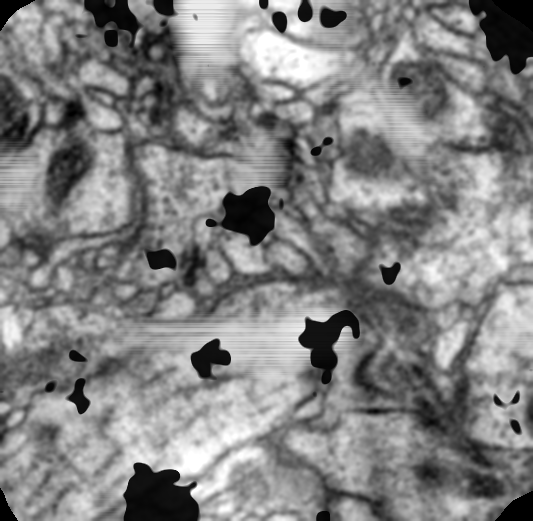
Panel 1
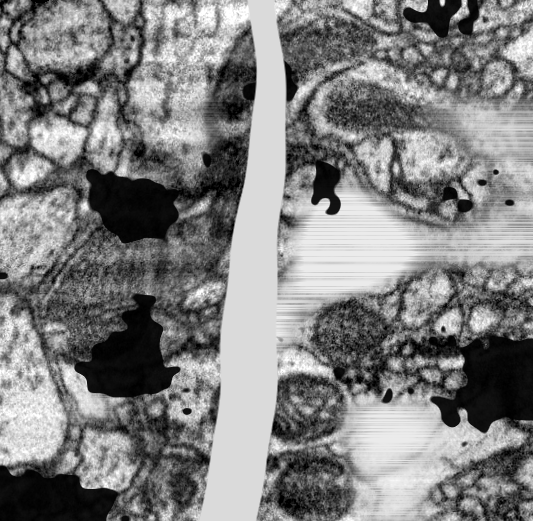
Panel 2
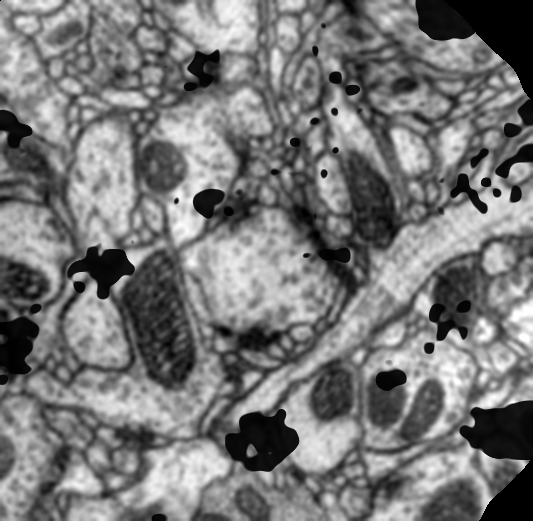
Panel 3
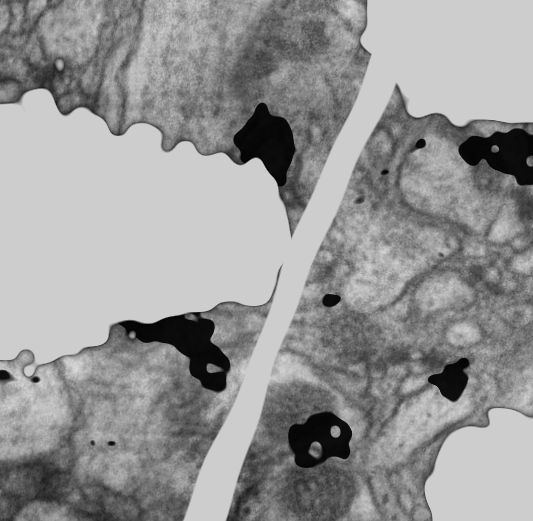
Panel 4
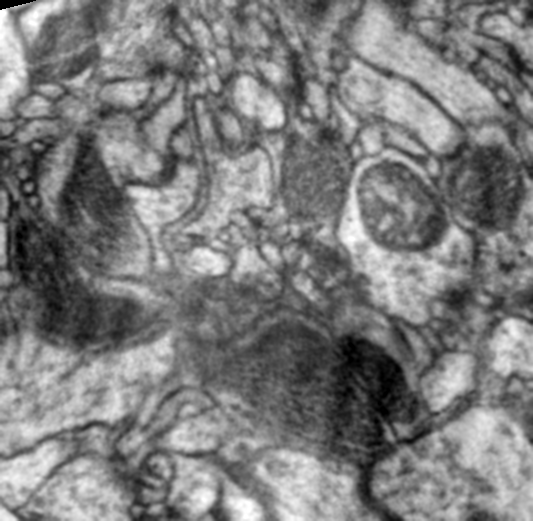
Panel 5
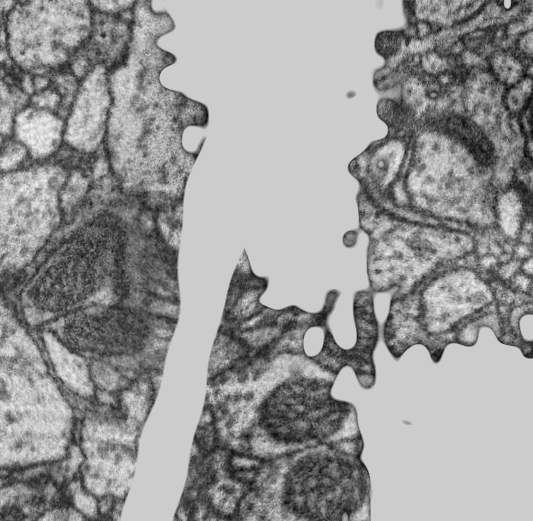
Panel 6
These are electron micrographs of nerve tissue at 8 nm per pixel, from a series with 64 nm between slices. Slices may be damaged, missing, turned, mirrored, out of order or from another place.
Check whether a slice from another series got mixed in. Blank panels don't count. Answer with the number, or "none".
3

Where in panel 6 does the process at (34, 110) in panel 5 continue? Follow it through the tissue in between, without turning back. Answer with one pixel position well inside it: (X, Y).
(507, 70)

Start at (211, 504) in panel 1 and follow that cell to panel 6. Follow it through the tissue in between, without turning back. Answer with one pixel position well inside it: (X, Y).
(67, 85)

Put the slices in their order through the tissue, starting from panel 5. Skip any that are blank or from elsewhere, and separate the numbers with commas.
5, 2, 6, 4, 1

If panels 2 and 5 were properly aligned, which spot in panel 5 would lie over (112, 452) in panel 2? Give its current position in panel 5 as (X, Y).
(495, 345)

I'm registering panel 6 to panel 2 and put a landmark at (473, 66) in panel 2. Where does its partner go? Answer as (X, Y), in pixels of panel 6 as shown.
(478, 65)

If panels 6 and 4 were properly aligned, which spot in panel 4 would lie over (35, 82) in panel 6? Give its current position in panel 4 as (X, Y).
(64, 84)

